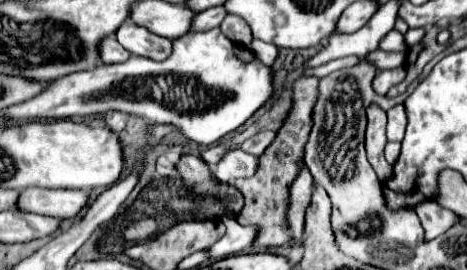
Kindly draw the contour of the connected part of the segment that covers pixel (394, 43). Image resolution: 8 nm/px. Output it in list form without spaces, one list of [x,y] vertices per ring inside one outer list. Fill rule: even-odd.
[[[391,29],[391,33],[387,33],[383,37],[379,49],[383,49],[383,51],[401,51],[401,53],[407,51],[407,47],[403,45],[403,35],[397,29]]]

